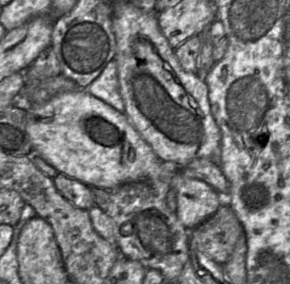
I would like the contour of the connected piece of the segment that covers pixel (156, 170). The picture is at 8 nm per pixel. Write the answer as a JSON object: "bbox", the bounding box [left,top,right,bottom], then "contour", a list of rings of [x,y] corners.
{"bbox":[23,90,224,230],"contour":[[[86,90],[59,93],[44,104],[23,105],[23,108],[33,151],[58,173],[104,190],[142,179],[167,180],[175,191],[175,212],[187,230],[195,229],[223,204],[224,197],[206,182],[189,178],[180,167],[163,162],[124,113]]]}

